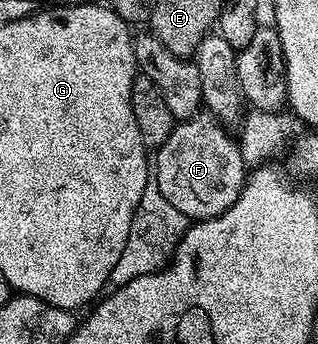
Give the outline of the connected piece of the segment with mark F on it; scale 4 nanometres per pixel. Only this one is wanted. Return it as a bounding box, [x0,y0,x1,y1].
[152,112,248,220]

